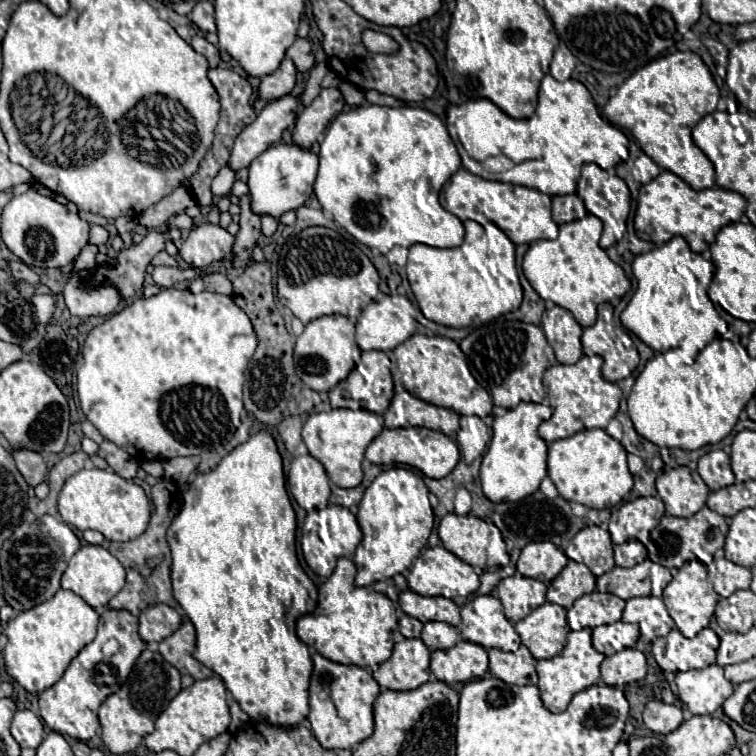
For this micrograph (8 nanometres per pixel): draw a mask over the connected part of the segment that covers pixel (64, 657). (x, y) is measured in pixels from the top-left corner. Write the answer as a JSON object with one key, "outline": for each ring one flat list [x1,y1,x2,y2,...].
{"outline":[[59,589,49,601,43,601,29,611,21,611,15,619,5,625,7,647,3,653,7,673,31,693,39,693,55,685,71,659,95,639,99,613,87,605,79,595]]}

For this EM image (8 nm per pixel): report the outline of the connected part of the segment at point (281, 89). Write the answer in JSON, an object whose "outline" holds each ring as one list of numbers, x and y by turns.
{"outline":[[283,59,279,69,267,77,261,79,261,85,259,85,259,95,261,99,279,99,287,93,293,91,295,87,295,81,297,81,297,69,293,65,291,59]]}

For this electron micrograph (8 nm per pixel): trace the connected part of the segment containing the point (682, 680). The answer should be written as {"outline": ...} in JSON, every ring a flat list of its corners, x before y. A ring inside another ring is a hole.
{"outline":[[709,665,675,675,677,697,693,715,711,715,733,693,733,685,723,677,723,667]]}

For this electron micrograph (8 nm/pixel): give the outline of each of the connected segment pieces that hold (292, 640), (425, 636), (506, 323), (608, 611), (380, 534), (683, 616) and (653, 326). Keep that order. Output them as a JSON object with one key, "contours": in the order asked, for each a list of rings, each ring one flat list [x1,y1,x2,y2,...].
{"contours":[[[259,431,251,435,245,443,237,445,231,453,227,453,215,469,207,473,195,473,195,479,189,483,187,491,183,491,183,507,177,513,177,517,171,521,167,529,167,543,171,549,171,581,173,581,173,597,185,611,185,615,193,621,197,629,197,649,193,657,201,661,205,667,213,669,225,683,225,687,231,691,235,701,241,705,241,709,253,717,253,719,265,719,271,725,299,725,301,719,309,713,309,677,313,671,313,661,309,657,309,649,303,641,299,641,295,633,295,621,301,615,311,613,317,607,317,587,307,577,303,567,299,565,297,553,295,553,295,511,291,507,287,489,285,489,285,473,283,473,283,459,277,451,277,443,269,431]],[[427,621,421,631,421,639,431,651,451,649,453,645,457,645,461,641,461,633,453,625,439,623,439,621]],[[495,319,473,329,461,343,471,375,491,393,495,405,511,409,517,407,521,401,541,403,545,399,545,389,539,383,545,369,555,365,555,355,551,345,545,339,545,333,539,325,523,323,523,321,509,321,509,319]],[[593,591,589,595,579,597,572,607,567,610,567,623,571,630,578,631,583,627,599,627,609,625,621,619,625,609,625,601,611,595]],[[405,467,383,470,363,494,357,511,357,523,361,527,363,538,353,557,357,567,355,583,365,587,409,569,413,559,427,545,433,529,429,489,419,475]],[[687,561,687,565,683,565,671,579,671,583,665,587,663,591,663,601,667,605,669,615,673,617,675,625,679,627,679,631,685,637,695,637,701,629,705,629,709,625,709,619,713,617,715,605,719,601,719,595,713,589,713,583,707,575,707,567,701,561]],[[673,237,669,243,637,255,633,261,637,291,621,313,621,323,653,351,665,353,667,349,681,347,683,351,697,355,707,343,722,338,728,331,728,324,707,297,707,287,714,273,712,262,692,252,683,237]]]}

